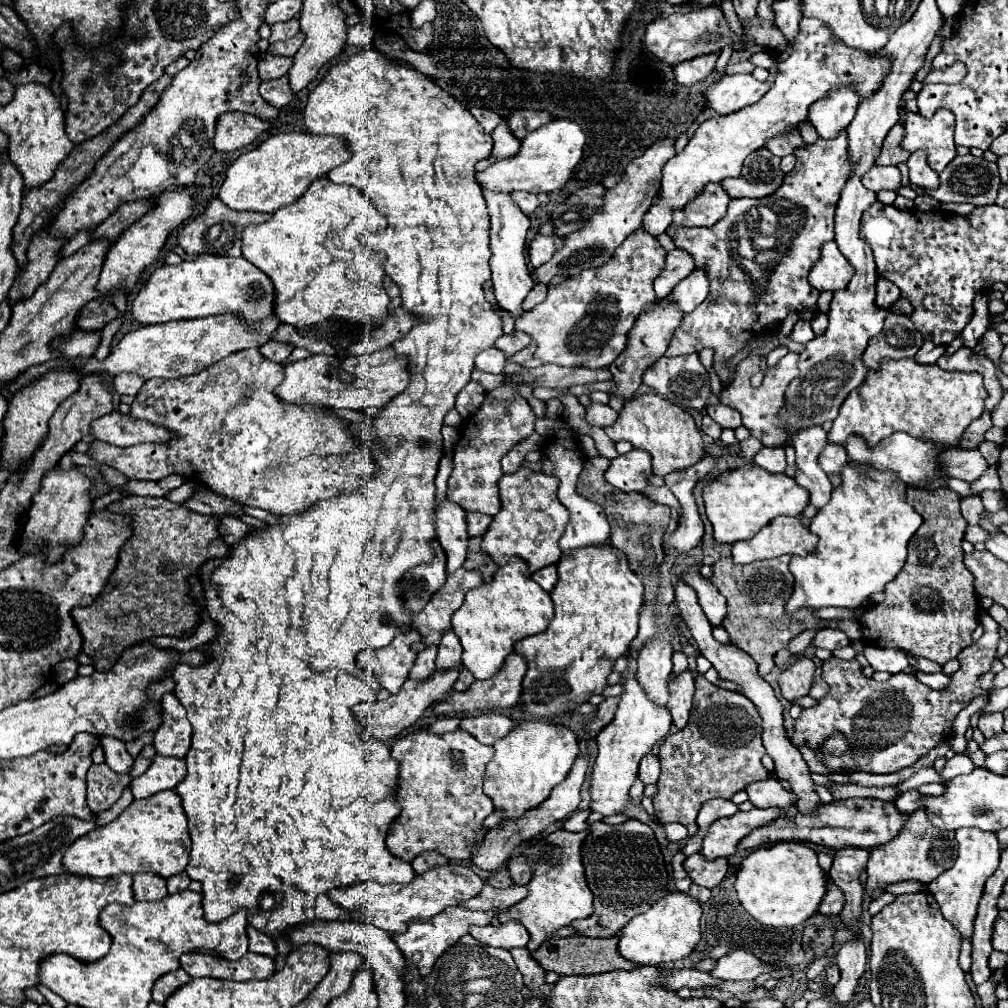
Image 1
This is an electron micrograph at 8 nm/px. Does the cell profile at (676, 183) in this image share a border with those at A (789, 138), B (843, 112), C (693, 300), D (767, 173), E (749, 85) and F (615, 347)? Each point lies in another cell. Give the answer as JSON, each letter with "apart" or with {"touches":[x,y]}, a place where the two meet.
{"A":{"touches":[780,134]},"B":{"touches":[829,91]},"C":"apart","D":{"touches":[742,164]},"E":{"touches":[744,106]},"F":{"touches":[647,231]}}

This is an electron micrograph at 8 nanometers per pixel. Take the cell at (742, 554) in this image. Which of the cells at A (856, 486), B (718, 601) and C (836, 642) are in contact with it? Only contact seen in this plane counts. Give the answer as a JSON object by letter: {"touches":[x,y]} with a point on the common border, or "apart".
{"A":{"touches":[815,545]},"B":"apart","C":"apart"}

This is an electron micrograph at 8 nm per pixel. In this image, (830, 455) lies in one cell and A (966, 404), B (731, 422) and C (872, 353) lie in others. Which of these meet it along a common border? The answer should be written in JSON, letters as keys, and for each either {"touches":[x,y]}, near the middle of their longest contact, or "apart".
{"A":{"touches":[834,442]},"B":"apart","C":"apart"}

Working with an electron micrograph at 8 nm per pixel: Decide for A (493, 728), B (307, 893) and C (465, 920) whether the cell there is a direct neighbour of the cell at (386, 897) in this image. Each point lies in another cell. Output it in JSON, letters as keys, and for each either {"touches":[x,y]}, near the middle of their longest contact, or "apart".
{"A":"apart","B":{"touches":[359,883]},"C":{"touches":[423,921]}}

